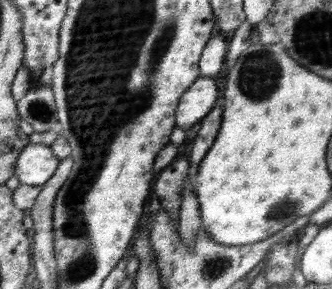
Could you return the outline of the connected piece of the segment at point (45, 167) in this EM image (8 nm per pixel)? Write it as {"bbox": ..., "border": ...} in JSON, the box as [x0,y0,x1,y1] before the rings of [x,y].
{"bbox":[16,141,59,185],"border":[[[30,141],[18,157],[16,178],[20,184],[43,185],[52,178],[58,165],[59,158],[54,156],[49,145]]]}

